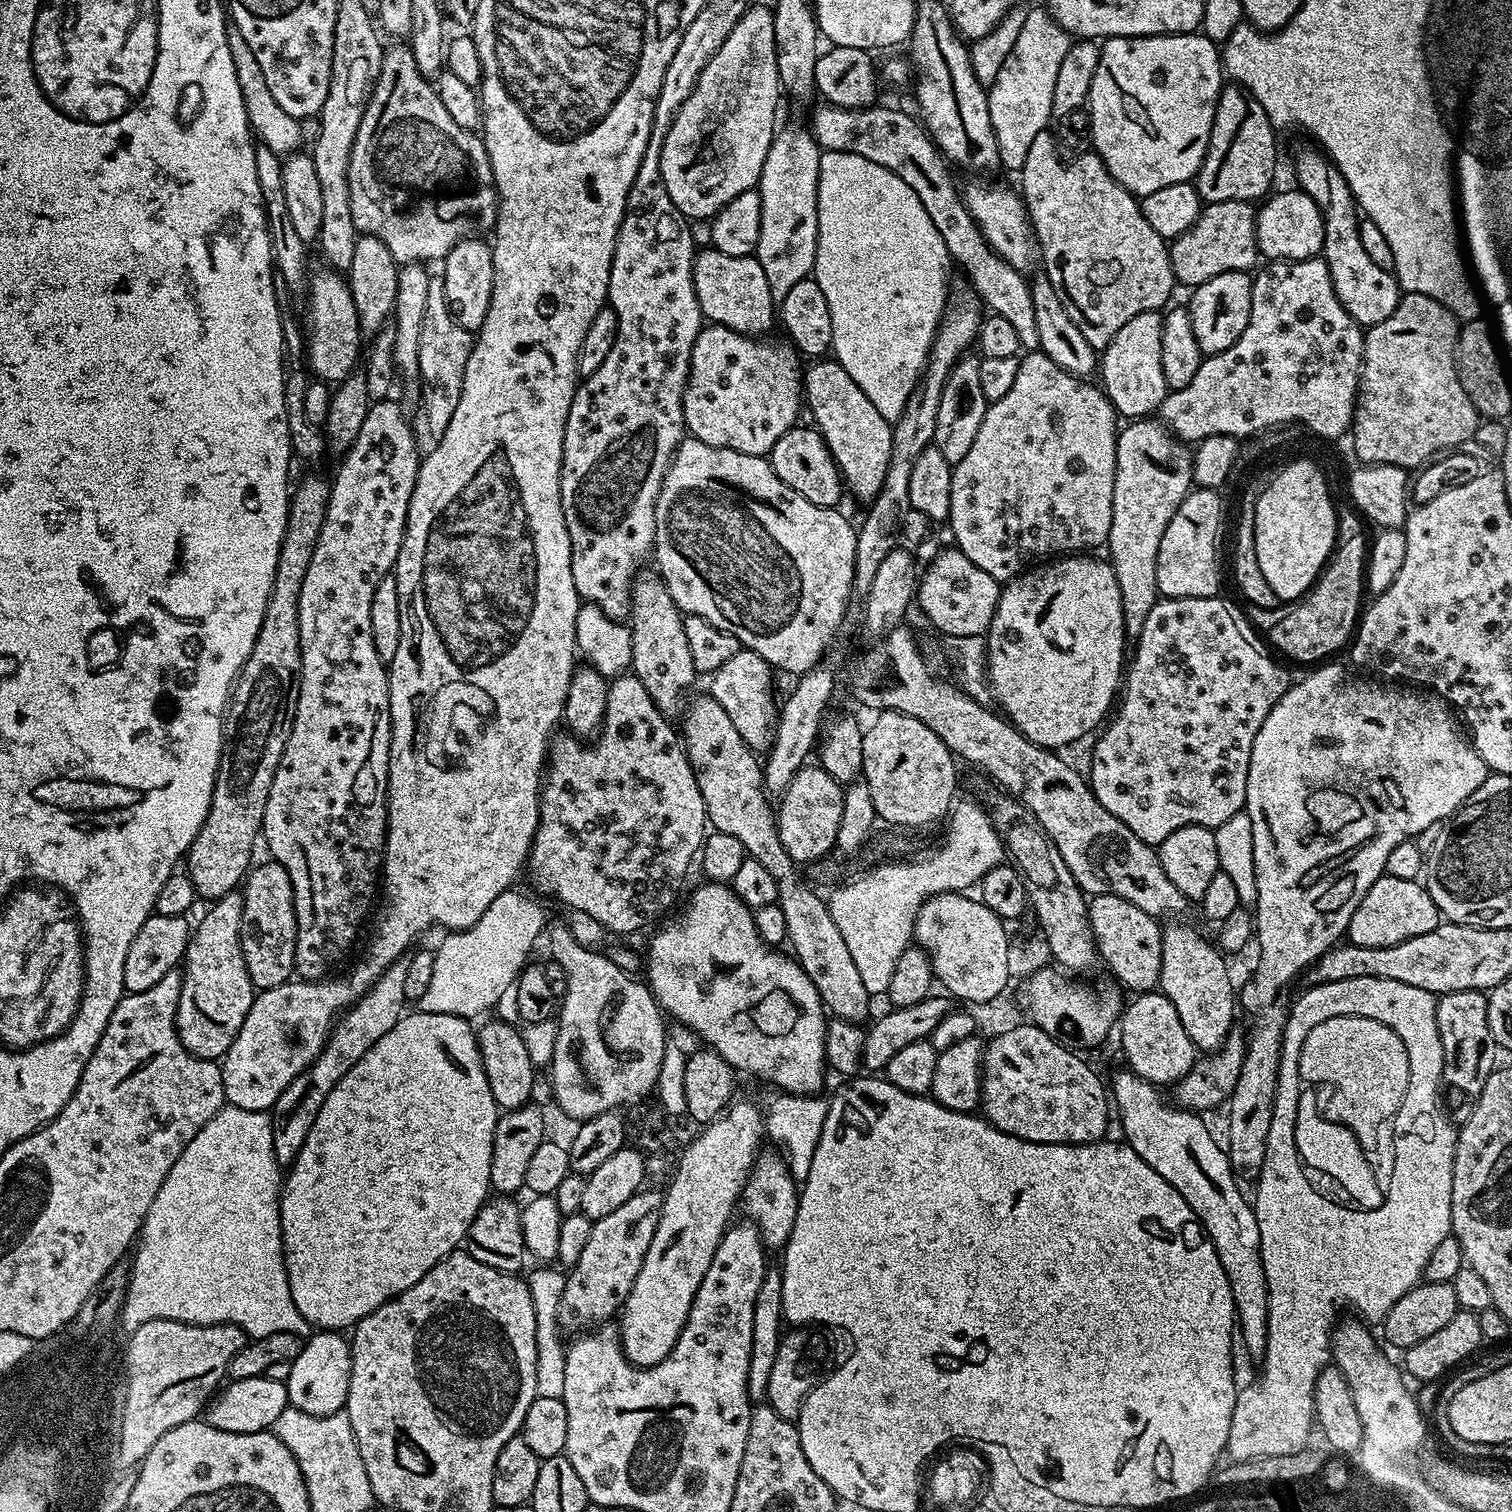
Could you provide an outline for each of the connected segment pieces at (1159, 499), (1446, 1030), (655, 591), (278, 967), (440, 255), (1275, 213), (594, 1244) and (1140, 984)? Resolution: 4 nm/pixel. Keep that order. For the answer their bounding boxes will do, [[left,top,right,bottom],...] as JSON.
[[1106,418,1192,638],[1436,990,1498,1109],[631,575,698,717],[240,863,296,990],[348,45,498,266],[1255,192,1324,262],[558,1190,664,1334],[1088,896,1162,994]]

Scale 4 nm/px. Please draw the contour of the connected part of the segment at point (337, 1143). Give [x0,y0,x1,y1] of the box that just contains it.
[280,1010,498,1330]

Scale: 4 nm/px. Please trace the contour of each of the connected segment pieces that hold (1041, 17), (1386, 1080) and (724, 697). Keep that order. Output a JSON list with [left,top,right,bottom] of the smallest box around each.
[[992,6,1073,132],[1299,1015,1412,1194],[710,650,778,754]]

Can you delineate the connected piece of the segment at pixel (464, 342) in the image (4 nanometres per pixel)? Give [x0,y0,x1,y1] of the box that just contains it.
[418,278,473,438]

